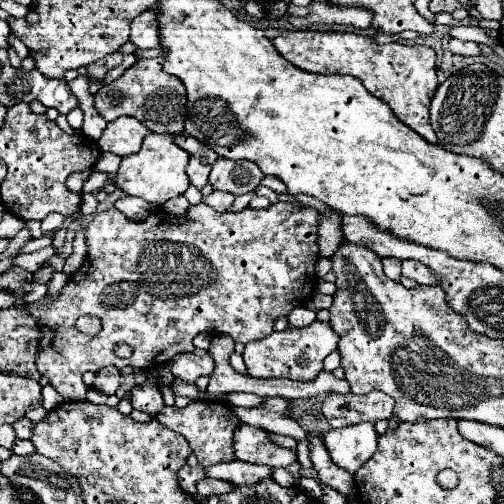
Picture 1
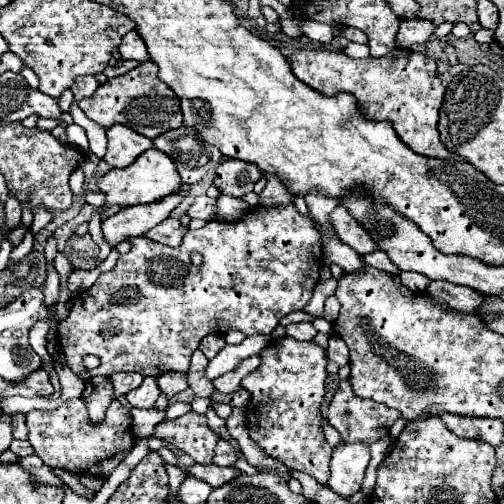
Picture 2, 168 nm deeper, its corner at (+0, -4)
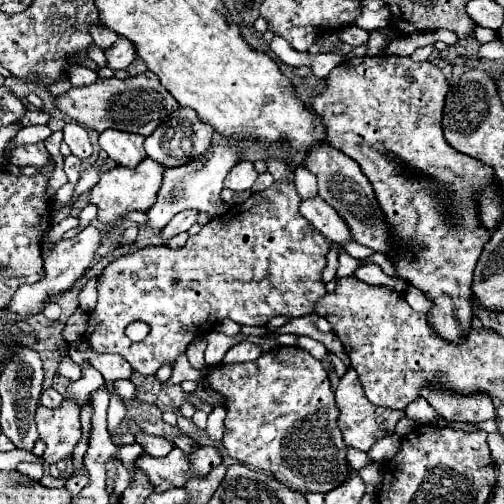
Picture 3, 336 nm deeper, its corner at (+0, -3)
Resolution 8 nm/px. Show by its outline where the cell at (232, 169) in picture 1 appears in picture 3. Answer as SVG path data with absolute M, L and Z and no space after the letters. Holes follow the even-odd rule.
M240 161L236 167L232 167L224 185L232 191L246 191L254 185L256 177L258 177L258 173L256 173L254 165L250 161Z

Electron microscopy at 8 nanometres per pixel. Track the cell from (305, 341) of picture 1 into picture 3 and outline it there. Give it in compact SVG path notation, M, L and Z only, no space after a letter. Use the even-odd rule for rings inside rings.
M272 347L260 359L250 363L232 363L210 367L204 377L210 391L224 397L224 437L222 445L226 453L246 465L272 473L282 485L300 493L328 493L340 487L348 475L346 443L338 429L338 405L326 369L310 353L294 347Z

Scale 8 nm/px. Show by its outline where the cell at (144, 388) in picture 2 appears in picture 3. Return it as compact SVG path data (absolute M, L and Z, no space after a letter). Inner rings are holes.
M114 381L114 391L120 395L120 397L124 397L124 399L136 399L134 397L134 393L136 393L136 389L134 389L134 385L130 383L130 381Z

